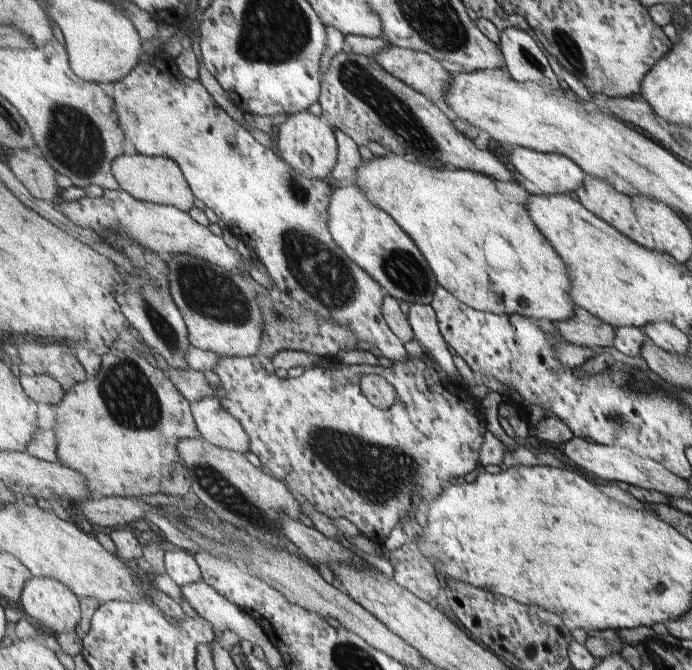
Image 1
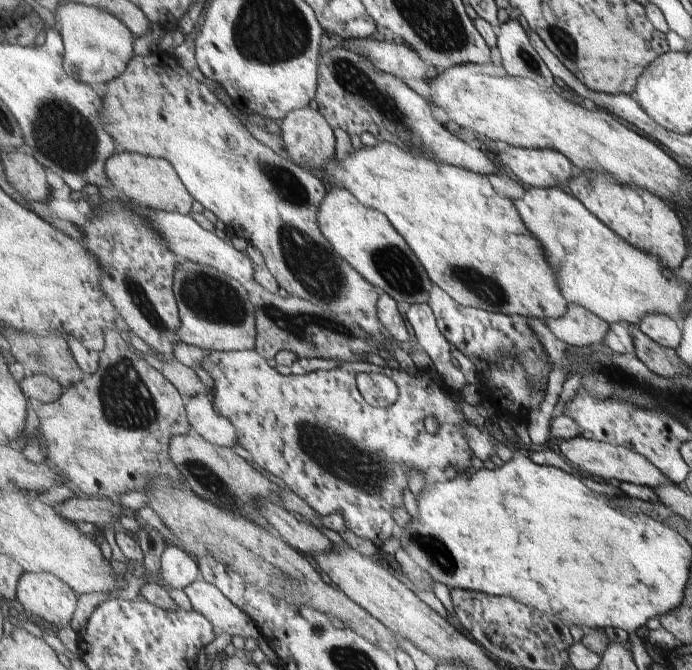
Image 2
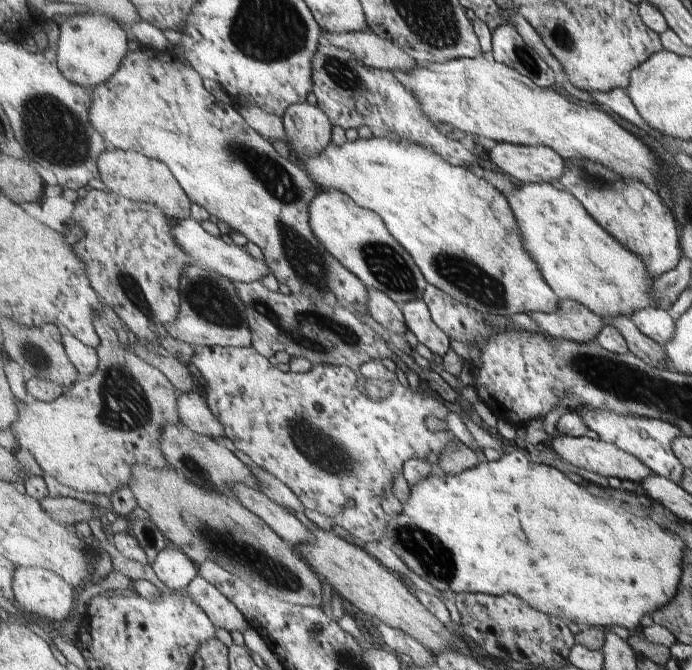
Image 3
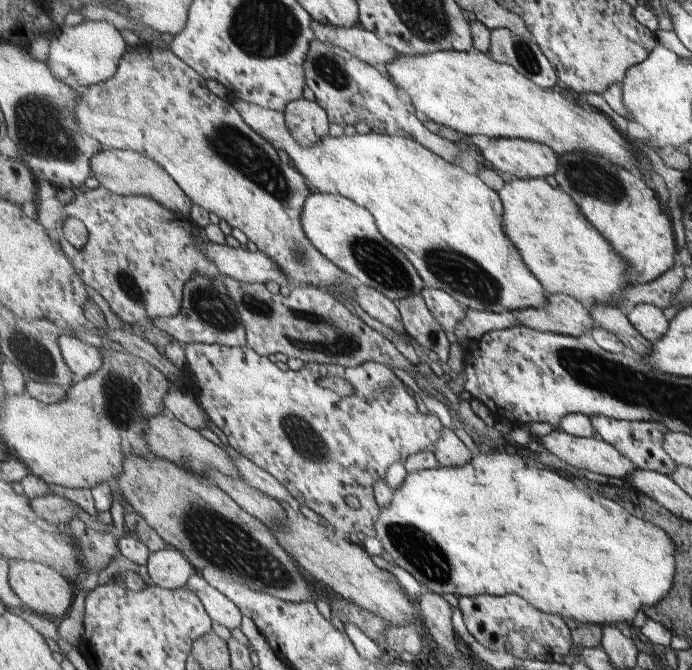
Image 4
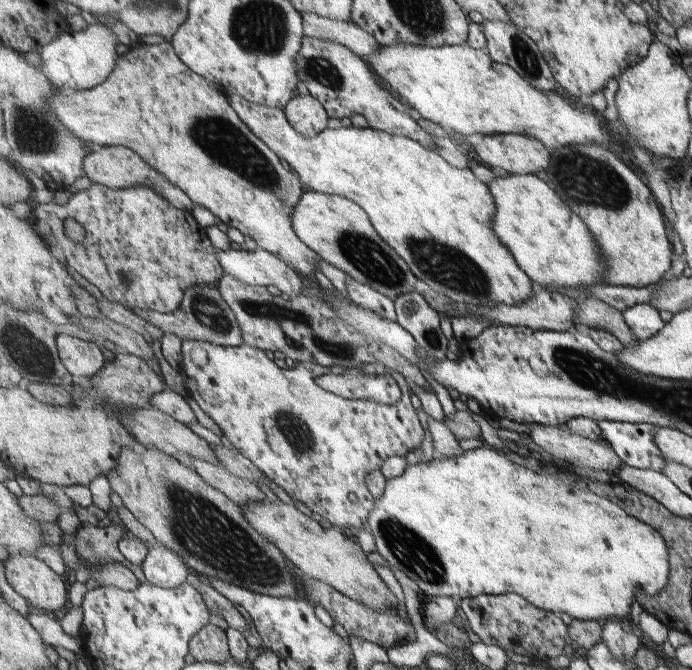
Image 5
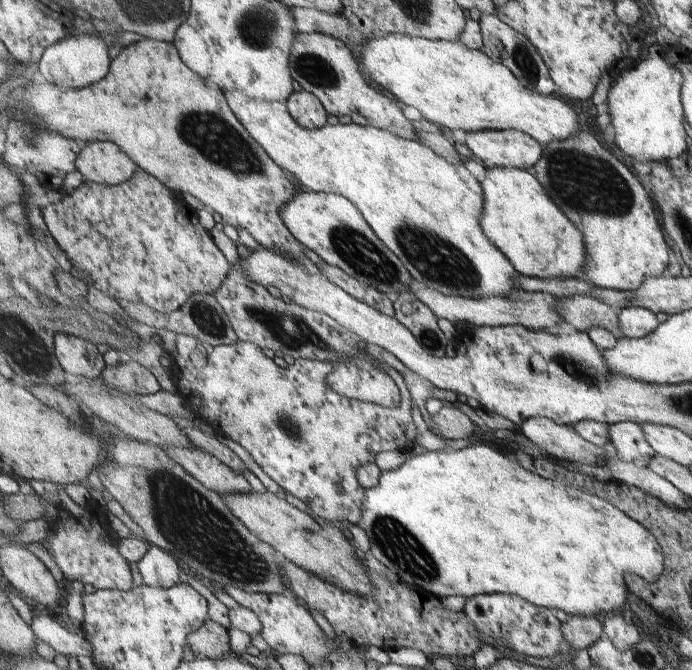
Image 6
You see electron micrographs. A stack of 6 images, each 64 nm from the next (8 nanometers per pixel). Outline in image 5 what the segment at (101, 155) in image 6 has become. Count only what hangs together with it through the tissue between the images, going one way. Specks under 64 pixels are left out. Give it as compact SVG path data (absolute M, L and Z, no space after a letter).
M96 145L85 157L85 168L91 181L100 185L108 186L112 189L128 189L139 185L148 185L149 188L156 189L156 192L165 197L173 206L193 210L196 205L192 197L178 186L175 186L165 175L158 173L156 168L150 167L143 157L140 157L134 150L127 147L104 147Z

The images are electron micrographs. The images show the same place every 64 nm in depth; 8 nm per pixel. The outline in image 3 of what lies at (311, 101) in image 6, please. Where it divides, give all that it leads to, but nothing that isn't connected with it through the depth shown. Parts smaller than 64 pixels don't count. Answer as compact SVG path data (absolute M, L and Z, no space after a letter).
M294 104L282 119L288 142L301 155L316 157L332 143L332 122L318 105Z

